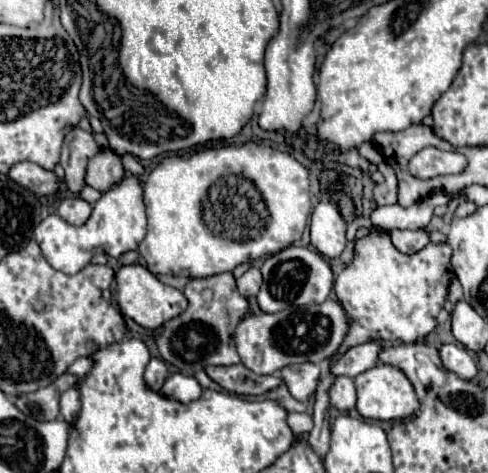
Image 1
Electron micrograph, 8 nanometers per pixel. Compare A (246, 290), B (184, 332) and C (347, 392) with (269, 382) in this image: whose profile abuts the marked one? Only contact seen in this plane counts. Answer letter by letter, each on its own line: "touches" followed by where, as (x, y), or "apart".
A: apart
B: touches (220, 365)
C: apart

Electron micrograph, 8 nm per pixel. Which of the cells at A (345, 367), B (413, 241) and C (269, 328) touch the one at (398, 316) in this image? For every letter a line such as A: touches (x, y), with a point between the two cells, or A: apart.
A: touches (361, 344)
B: touches (403, 252)
C: touches (347, 323)

